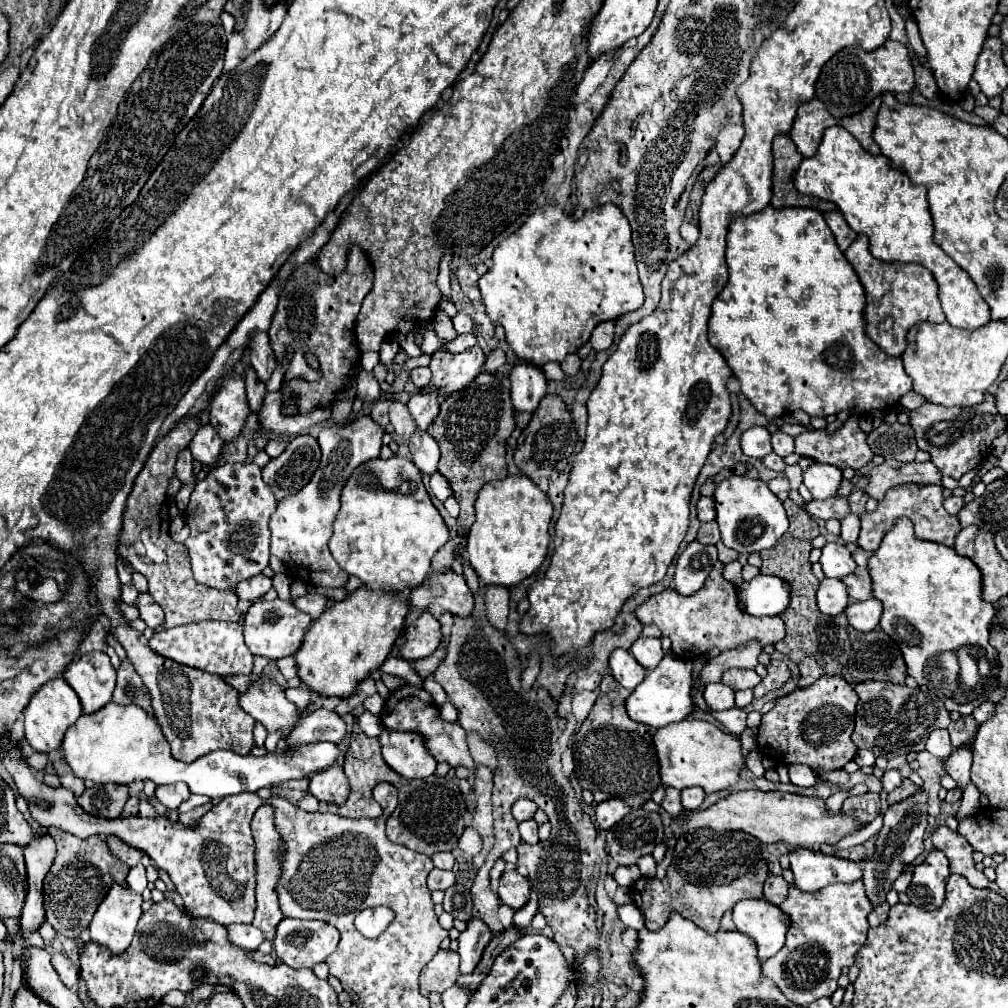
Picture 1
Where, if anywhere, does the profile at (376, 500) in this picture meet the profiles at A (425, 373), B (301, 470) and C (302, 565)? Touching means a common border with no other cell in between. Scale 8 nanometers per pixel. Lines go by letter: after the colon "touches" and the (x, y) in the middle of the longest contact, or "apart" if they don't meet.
A: apart
B: apart
C: touches (337, 514)

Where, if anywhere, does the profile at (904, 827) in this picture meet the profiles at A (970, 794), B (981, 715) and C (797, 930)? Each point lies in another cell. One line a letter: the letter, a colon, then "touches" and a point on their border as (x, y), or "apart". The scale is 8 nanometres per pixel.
A: apart
B: apart
C: touches (867, 893)

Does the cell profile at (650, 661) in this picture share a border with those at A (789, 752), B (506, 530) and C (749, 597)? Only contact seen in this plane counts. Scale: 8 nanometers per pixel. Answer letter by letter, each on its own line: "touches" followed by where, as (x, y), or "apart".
A: apart
B: apart
C: apart

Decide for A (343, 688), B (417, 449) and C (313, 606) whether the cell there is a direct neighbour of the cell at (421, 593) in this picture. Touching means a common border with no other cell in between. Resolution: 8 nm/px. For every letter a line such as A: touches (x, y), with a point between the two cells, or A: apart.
A: touches (408, 603)
B: apart
C: apart

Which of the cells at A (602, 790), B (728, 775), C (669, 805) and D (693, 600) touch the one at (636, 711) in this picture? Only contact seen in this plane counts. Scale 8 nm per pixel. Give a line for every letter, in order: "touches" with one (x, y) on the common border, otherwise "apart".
A: touches (631, 717)
B: touches (671, 723)
C: apart
D: touches (680, 657)

